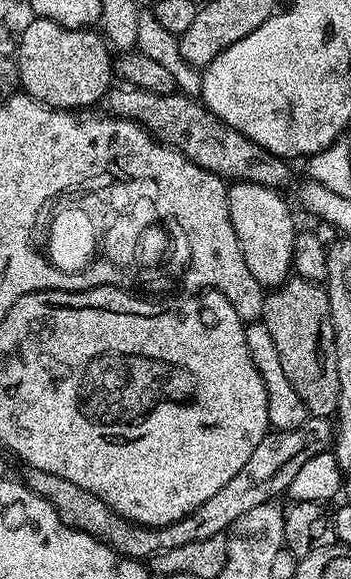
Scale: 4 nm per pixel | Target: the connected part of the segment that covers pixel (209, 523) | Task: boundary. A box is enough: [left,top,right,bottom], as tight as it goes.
[23,416,335,560]

